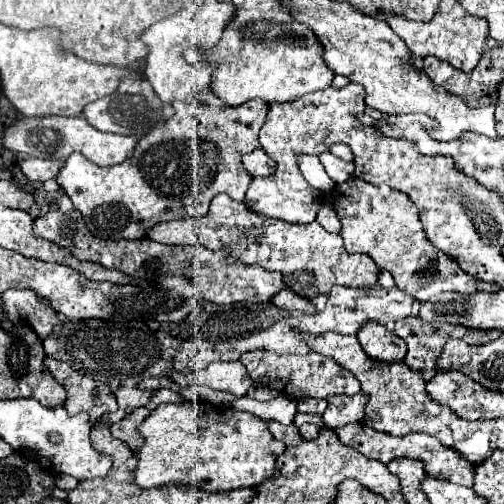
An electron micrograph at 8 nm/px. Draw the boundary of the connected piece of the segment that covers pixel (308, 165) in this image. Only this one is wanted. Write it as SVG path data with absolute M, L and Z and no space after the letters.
M297 154L297 164L299 164L305 180L313 188L317 188L321 192L329 192L329 190L335 188L335 184L329 180L329 176L323 170L323 166L321 166L317 156L313 156L313 154Z

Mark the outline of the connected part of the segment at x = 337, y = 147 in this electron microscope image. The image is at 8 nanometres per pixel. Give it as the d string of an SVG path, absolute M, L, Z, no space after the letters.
M337 142L337 144L333 144L331 146L331 150L329 150L333 156L337 156L337 158L341 158L341 160L353 160L353 152L351 152L351 148L347 146L347 144L343 144L343 142Z

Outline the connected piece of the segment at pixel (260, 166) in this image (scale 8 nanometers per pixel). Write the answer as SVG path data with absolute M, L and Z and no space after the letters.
M259 146L257 150L253 150L251 154L243 156L243 166L249 172L249 176L271 176L275 172L275 160Z

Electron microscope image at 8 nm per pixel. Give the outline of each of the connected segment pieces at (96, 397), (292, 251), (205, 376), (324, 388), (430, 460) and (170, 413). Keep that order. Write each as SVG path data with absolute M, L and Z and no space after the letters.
M45 358L45 366L53 374L53 378L65 386L67 390L65 410L71 416L79 412L87 412L91 422L95 424L99 416L103 416L105 412L117 410L115 396L107 384L95 382L89 376L79 374L69 364L55 358Z
M217 194L209 212L201 218L185 218L175 222L157 224L147 238L161 244L201 244L209 250L225 250L243 264L257 264L265 270L281 272L285 278L293 276L289 288L305 298L329 294L335 284L339 286L375 286L379 268L367 254L349 254L343 248L339 234L327 232L321 224L289 224L283 220L267 218L249 212L243 202L231 200L227 194Z
M213 362L213 364L209 364L207 370L199 370L199 372L191 372L191 374L175 372L171 378L179 386L203 384L213 390L223 390L223 392L235 394L239 398L245 396L251 386L251 378L247 376L245 366L241 362Z
M269 352L269 382L253 382L257 386L269 386L279 390L281 394L303 400L303 398L329 398L329 396L353 396L357 394L359 380L351 374L345 372L339 364L333 360L319 356L319 354L307 354L307 356L279 356Z
M351 422L351 424L345 424L343 428L337 428L335 434L339 436L339 440L373 458L373 460L379 460L383 464L389 464L393 458L401 458L401 456L407 456L407 458L413 458L413 460L419 460L423 462L425 466L425 472L431 474L431 476L445 476L445 480L453 482L453 484L459 484L459 486L471 486L473 484L473 474L475 474L475 466L469 464L469 460L465 460L463 456L459 456L457 452L453 452L451 448L445 448L437 438L429 436L429 434L407 434L407 436L389 436L389 434L381 434L373 428L367 428L363 426L361 422Z
M209 402L161 404L143 420L139 432L145 438L135 470L135 482L141 488L193 484L203 492L217 494L259 486L277 474L275 460L285 450L285 444L269 434L261 418Z

